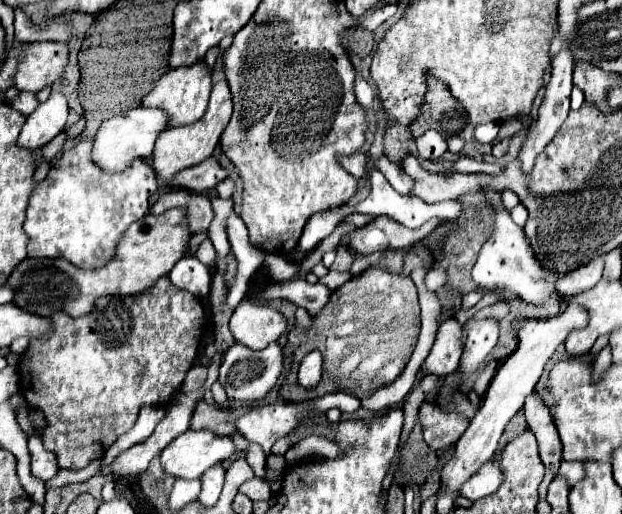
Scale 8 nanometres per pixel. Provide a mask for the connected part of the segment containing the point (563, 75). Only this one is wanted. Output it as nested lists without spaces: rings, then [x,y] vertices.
[[[565,47],[565,49],[553,59],[553,75],[551,75],[551,81],[549,81],[549,85],[547,85],[543,103],[541,103],[541,107],[539,107],[537,121],[535,121],[535,125],[531,125],[531,127],[525,131],[525,137],[523,137],[519,155],[517,155],[517,159],[519,159],[519,163],[521,163],[521,171],[523,171],[525,175],[531,173],[537,155],[539,155],[539,153],[545,149],[545,145],[553,139],[553,135],[557,133],[557,129],[561,127],[561,123],[565,121],[565,117],[567,117],[567,113],[569,113],[569,95],[571,95],[571,89],[573,89],[571,75],[573,75],[573,61],[569,59],[569,49]]]

